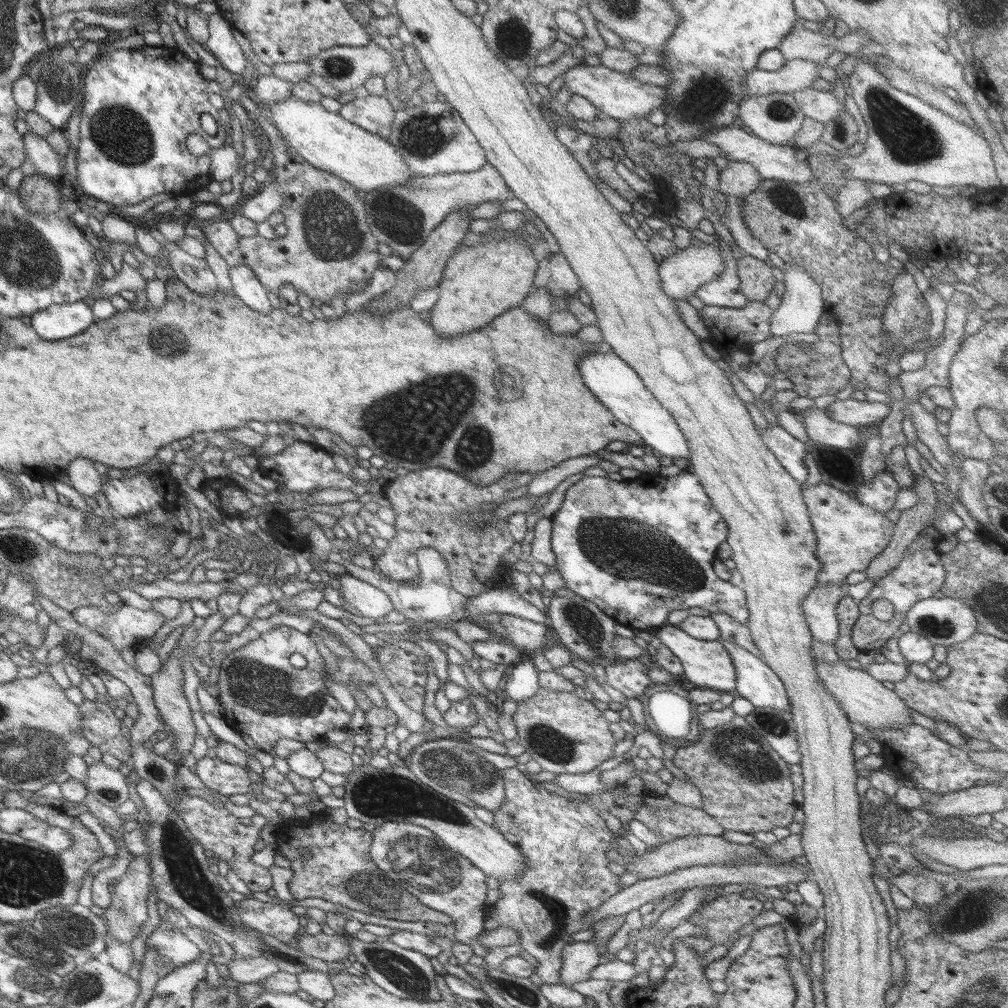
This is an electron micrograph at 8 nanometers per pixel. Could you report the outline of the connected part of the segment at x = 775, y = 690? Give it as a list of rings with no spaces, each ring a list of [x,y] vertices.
[[[719,640],[736,668],[734,695],[746,698],[755,707],[772,707],[789,712],[790,700],[778,676],[758,656],[738,648],[732,642]]]

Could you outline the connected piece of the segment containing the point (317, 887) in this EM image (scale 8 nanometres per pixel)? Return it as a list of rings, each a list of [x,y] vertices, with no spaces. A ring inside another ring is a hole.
[[[314,813],[310,818],[298,818],[292,816],[291,819],[283,821],[278,825],[275,836],[277,852],[292,862],[290,869],[294,871],[294,876],[289,882],[290,894],[295,900],[306,898],[320,898],[332,904],[340,904],[350,910],[359,910],[365,915],[380,916],[380,918],[392,918],[392,920],[404,920],[404,922],[436,922],[444,924],[450,929],[453,920],[442,912],[427,908],[421,904],[411,893],[408,893],[402,885],[388,878],[370,858],[373,832],[366,829],[350,829],[346,825],[339,825],[325,818],[324,825],[318,825],[317,820],[321,813]],[[301,850],[307,850],[307,857],[301,855]]]

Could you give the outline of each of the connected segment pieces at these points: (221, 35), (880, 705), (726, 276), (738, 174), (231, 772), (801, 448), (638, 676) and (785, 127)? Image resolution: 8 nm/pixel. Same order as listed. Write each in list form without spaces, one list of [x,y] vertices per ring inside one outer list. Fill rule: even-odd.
[[[218,12],[210,15],[207,27],[209,39],[205,42],[204,48],[210,54],[214,54],[228,72],[235,76],[242,74],[245,71],[247,59],[232,35],[233,26]]]
[[[816,661],[816,676],[820,678],[822,686],[826,692],[841,704],[846,716],[850,721],[860,724],[865,728],[877,730],[877,728],[905,728],[914,722],[910,707],[895,694],[894,691],[884,687],[882,682],[874,680],[863,670],[856,670],[846,664],[846,662],[836,662],[834,664],[820,663]]]
[[[721,229],[717,230],[716,235],[724,258],[724,270],[714,280],[700,287],[695,295],[705,305],[744,308],[749,300],[740,292],[737,260],[732,255],[731,247],[725,242]]]
[[[728,161],[728,166],[719,173],[718,191],[725,197],[746,197],[762,180],[756,168],[744,162]]]
[[[204,757],[199,760],[195,774],[210,790],[224,796],[247,794],[251,788],[250,777],[246,769],[223,763],[218,758]]]
[[[768,424],[768,428],[761,432],[761,439],[794,480],[800,484],[806,482],[809,468],[805,463],[808,448],[804,442],[792,437],[784,428],[776,424]]]
[[[624,659],[610,662],[604,667],[606,679],[603,682],[620,692],[626,699],[642,700],[646,689],[654,685],[646,676],[648,670],[648,666],[640,660]]]
[[[791,94],[749,96],[739,104],[739,116],[753,136],[774,145],[789,145],[805,116]]]

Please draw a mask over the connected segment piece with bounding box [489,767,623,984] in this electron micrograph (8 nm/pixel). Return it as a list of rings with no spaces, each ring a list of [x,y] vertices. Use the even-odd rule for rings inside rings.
[[[516,767],[508,768],[503,773],[505,797],[500,808],[495,810],[494,825],[520,852],[525,856],[527,868],[509,880],[500,880],[500,896],[492,905],[489,917],[496,919],[500,925],[513,928],[520,937],[523,950],[538,961],[535,972],[543,984],[558,984],[561,982],[560,971],[563,965],[563,950],[572,940],[572,934],[594,924],[585,916],[592,909],[598,909],[610,896],[622,892],[620,876],[614,875],[608,869],[610,858],[606,852],[611,846],[612,831],[596,812],[601,805],[615,802],[610,791],[602,791],[586,796],[560,796],[546,791],[541,783],[536,783],[525,777]]]

